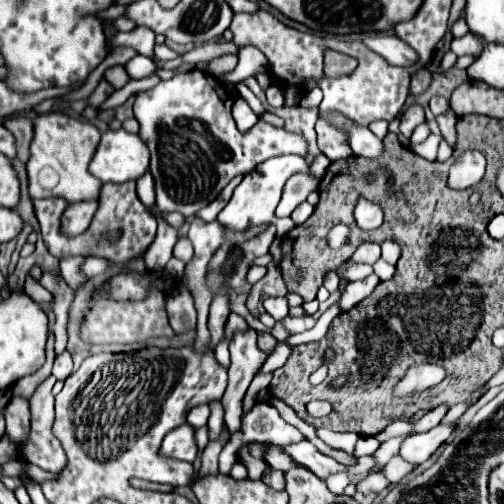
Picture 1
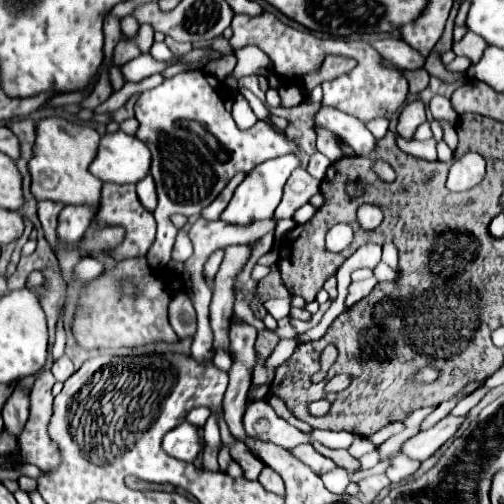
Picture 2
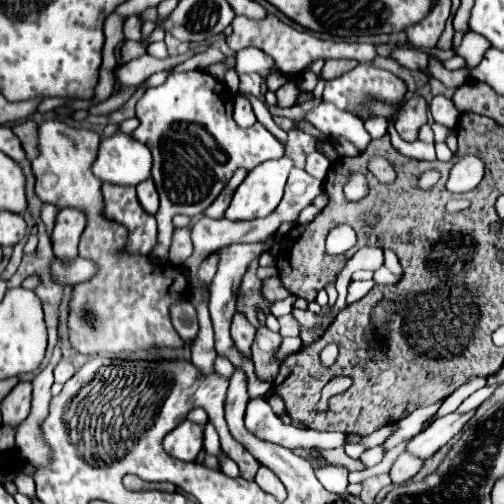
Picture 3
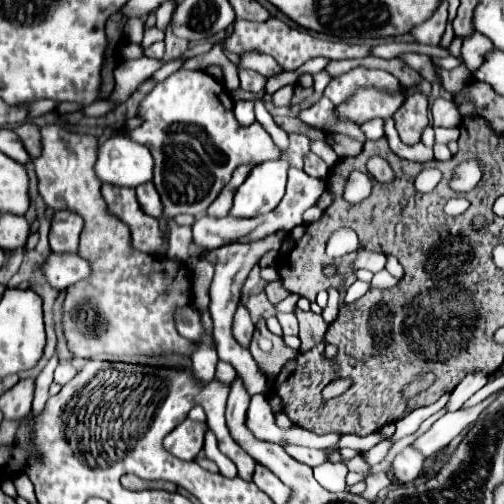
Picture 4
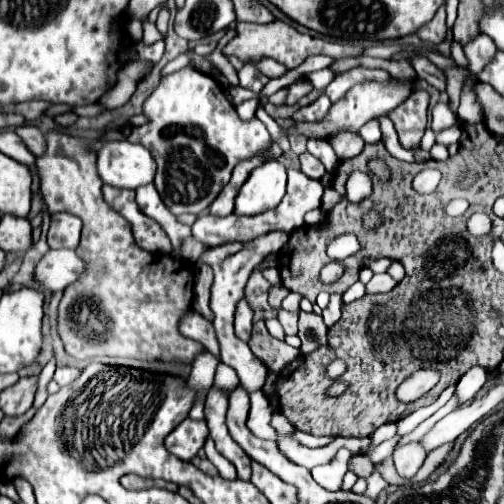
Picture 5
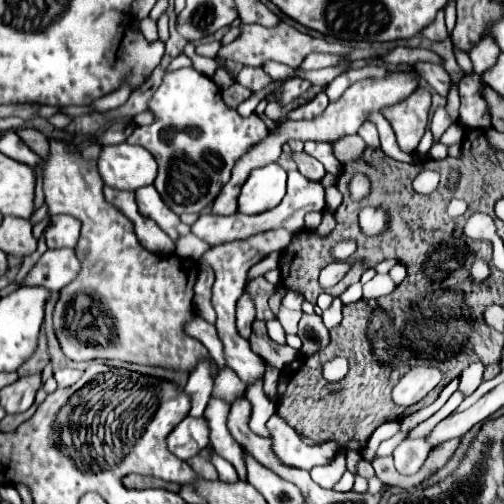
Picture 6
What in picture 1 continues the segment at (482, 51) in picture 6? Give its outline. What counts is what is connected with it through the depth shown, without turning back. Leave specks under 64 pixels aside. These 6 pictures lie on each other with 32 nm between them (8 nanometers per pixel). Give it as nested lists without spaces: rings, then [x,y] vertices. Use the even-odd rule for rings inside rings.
[[[468,32],[466,36],[462,36],[462,38],[458,38],[458,40],[452,40],[450,50],[452,50],[456,56],[470,54],[470,56],[478,58],[478,56],[482,54],[482,42],[478,40],[478,36],[476,36],[476,34]]]

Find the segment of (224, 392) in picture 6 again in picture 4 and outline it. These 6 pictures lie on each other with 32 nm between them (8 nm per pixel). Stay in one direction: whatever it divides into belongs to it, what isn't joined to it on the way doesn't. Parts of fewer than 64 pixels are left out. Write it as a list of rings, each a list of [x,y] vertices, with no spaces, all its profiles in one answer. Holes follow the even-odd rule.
[[[218,362],[218,366],[216,366],[216,380],[226,384],[226,386],[230,386],[236,380],[236,370],[230,364],[226,364],[226,362]]]

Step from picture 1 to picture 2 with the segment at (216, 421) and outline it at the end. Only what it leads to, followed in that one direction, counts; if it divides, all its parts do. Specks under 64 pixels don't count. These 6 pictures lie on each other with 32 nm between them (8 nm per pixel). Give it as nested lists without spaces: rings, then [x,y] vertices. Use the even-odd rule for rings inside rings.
[[[210,416],[208,422],[204,424],[204,446],[206,448],[218,448],[220,444],[220,432],[216,424],[216,416]]]

